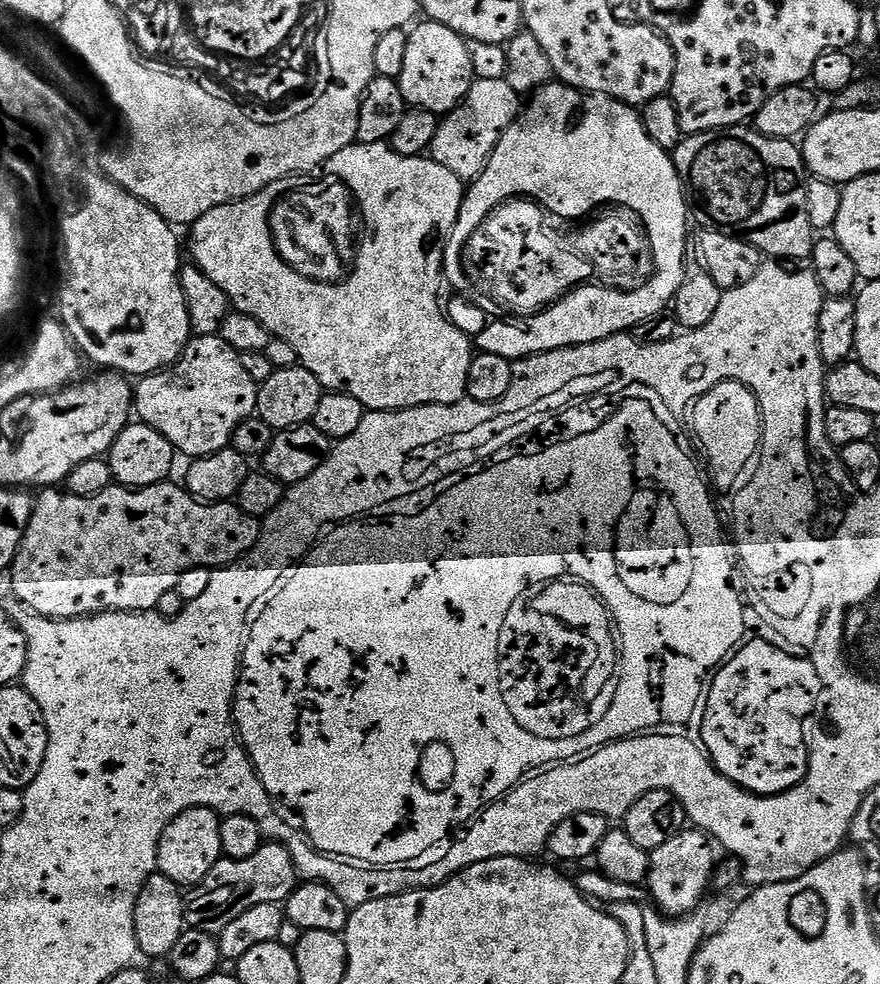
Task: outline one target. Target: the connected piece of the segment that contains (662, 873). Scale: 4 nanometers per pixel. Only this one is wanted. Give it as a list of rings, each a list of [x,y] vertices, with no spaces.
[[[685,830],[674,834],[670,842],[662,842],[662,846],[651,849],[648,857],[646,892],[651,903],[664,916],[685,917],[695,911],[705,899],[704,891],[707,890],[708,884],[710,888],[714,880],[711,847],[713,848],[713,845],[705,833],[699,830]]]

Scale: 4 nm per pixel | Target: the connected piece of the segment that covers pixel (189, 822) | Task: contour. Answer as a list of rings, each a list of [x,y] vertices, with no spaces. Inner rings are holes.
[[[188,808],[174,817],[165,826],[158,842],[156,867],[159,875],[181,886],[195,886],[204,881],[206,874],[210,874],[212,867],[224,856],[220,822],[221,817],[210,808]]]

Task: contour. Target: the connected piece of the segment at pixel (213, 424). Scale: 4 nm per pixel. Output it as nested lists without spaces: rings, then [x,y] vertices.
[[[219,334],[193,335],[176,363],[160,372],[152,372],[135,385],[134,412],[139,423],[149,424],[154,430],[158,430],[158,434],[166,437],[177,453],[184,455],[185,452],[188,458],[212,456],[229,447],[234,430],[257,415],[257,391],[254,378],[250,378],[250,374],[246,374],[246,369],[242,367],[240,353],[234,351]]]

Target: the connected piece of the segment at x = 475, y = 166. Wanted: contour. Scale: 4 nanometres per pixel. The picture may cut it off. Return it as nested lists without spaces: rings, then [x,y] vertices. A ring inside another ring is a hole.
[[[506,79],[498,81],[473,80],[464,101],[453,112],[447,113],[434,134],[430,149],[431,159],[437,160],[459,180],[471,182],[484,173],[489,158],[494,154],[502,134],[522,111],[522,96]]]

